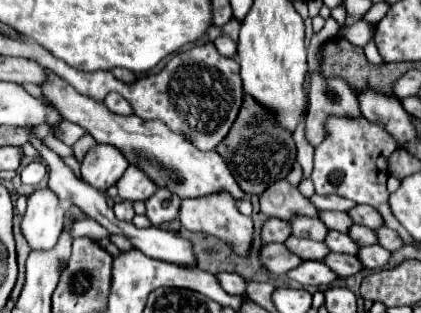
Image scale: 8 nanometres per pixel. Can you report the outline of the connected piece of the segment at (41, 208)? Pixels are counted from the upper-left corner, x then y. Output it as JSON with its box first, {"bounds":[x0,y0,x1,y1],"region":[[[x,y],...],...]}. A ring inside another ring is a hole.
{"bounds":[21,189,65,249],"region":[[[37,189],[27,199],[27,213],[21,221],[21,231],[31,249],[49,249],[57,243],[65,225],[65,209],[59,197],[49,189]]]}

